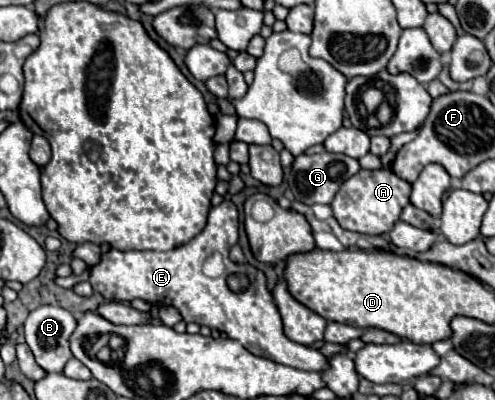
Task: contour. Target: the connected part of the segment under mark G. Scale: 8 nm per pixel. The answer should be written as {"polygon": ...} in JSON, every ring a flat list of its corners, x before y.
{"polygon":[[318,153,318,155,298,155,292,163,292,173,288,177,288,187,294,193,296,201,314,205,314,203,330,203,334,199,334,193,340,189,344,179,350,179,354,173,360,171,360,165,356,159,338,155,338,153]]}

